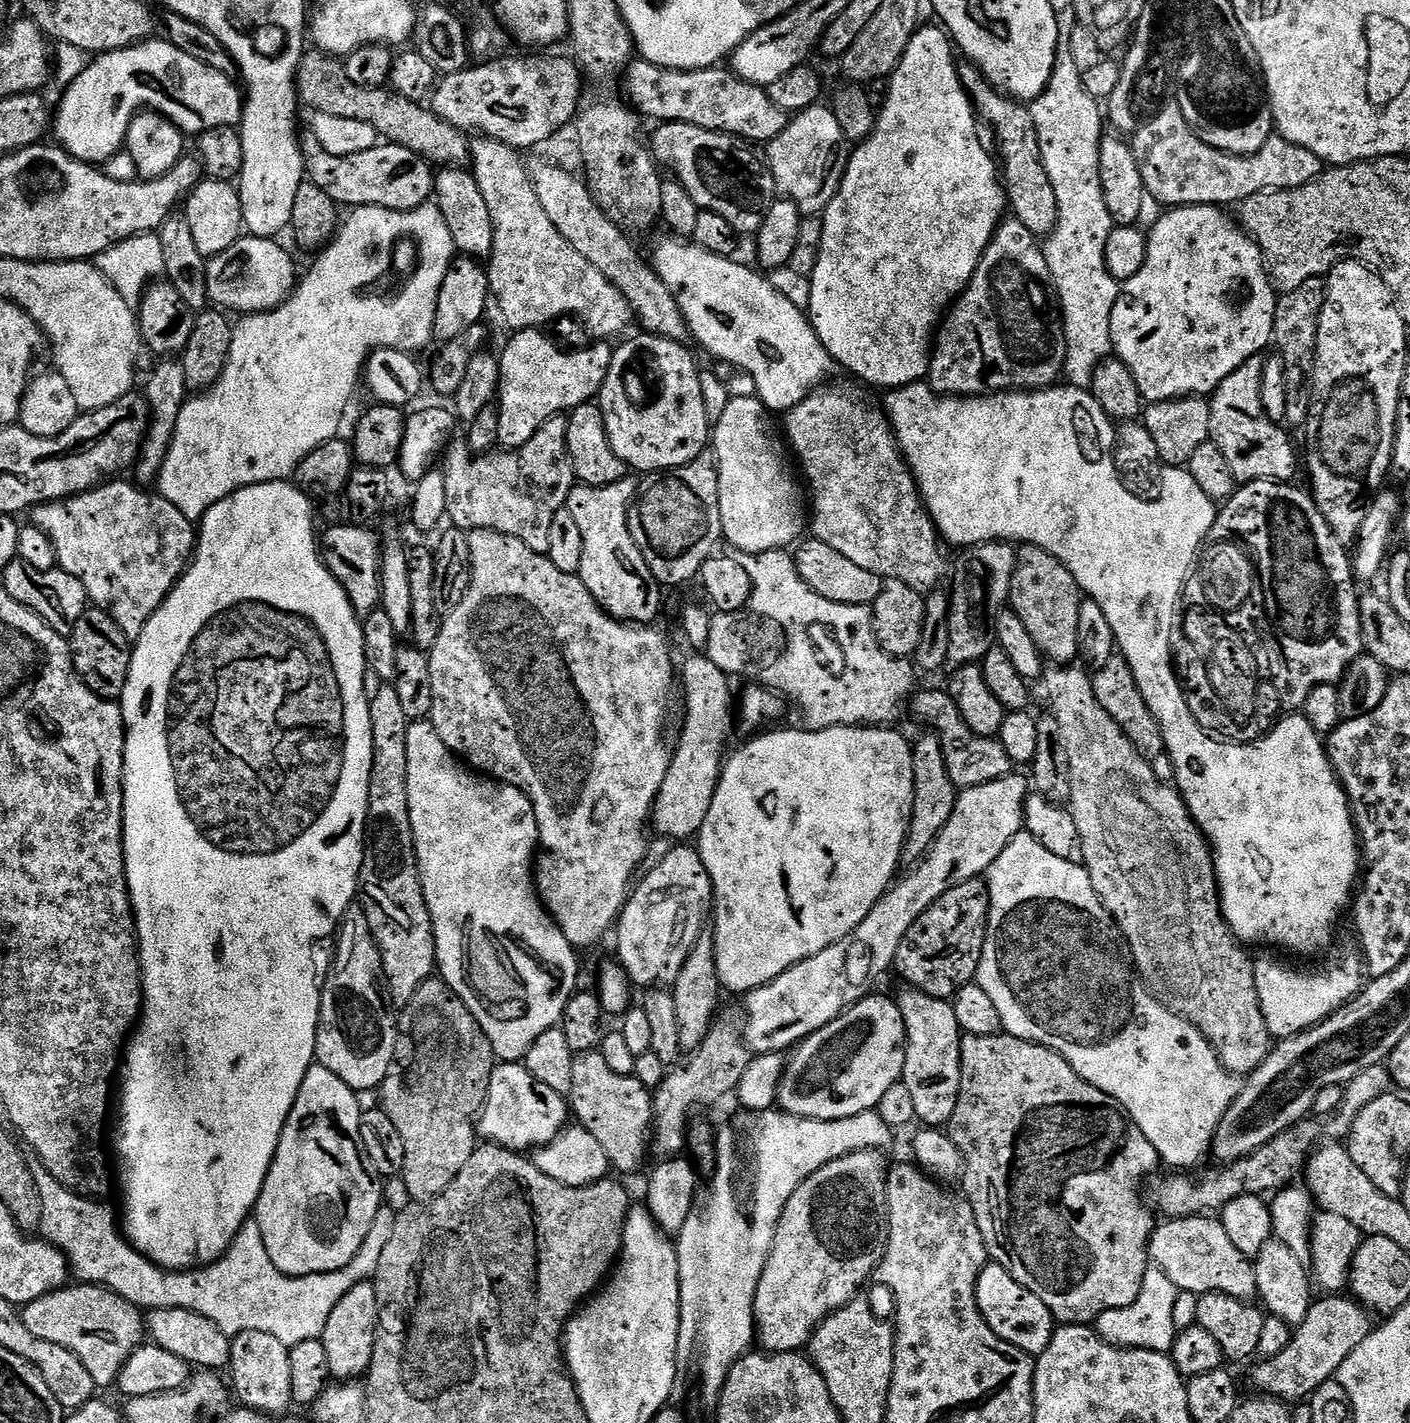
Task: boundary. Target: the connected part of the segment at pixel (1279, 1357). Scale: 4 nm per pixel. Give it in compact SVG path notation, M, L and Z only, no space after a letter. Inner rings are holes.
M1332 1294L1328 1300L1317 1299L1313 1303L1308 1319L1304 1321L1298 1334L1276 1356L1265 1359L1252 1372L1252 1380L1257 1389L1285 1401L1311 1397L1318 1386L1325 1384L1339 1373L1342 1362L1374 1330L1374 1323L1363 1304L1344 1294Z

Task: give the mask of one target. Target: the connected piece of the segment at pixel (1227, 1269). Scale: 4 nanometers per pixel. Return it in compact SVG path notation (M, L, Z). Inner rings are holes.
M1207 1215L1172 1218L1157 1227L1148 1246L1148 1255L1155 1267L1161 1268L1181 1290L1197 1294L1224 1292L1237 1298L1255 1297L1256 1269L1253 1261L1230 1242L1219 1219L1208 1220Z

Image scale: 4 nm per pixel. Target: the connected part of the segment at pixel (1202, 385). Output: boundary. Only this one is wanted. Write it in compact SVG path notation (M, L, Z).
M1194 204L1191 206L1176 206L1168 212L1148 236L1148 257L1140 268L1137 276L1132 276L1126 282L1126 299L1121 298L1114 306L1112 316L1112 346L1118 353L1119 359L1127 364L1130 371L1136 375L1137 381L1146 386L1157 396L1160 402L1176 402L1179 396L1196 396L1199 392L1212 394L1221 382L1234 374L1236 370L1252 356L1259 356L1268 343L1272 344L1275 333L1275 310L1278 292L1272 289L1272 280L1268 277L1269 265L1266 256L1258 247L1255 239L1248 236L1227 216L1225 209L1211 204Z

